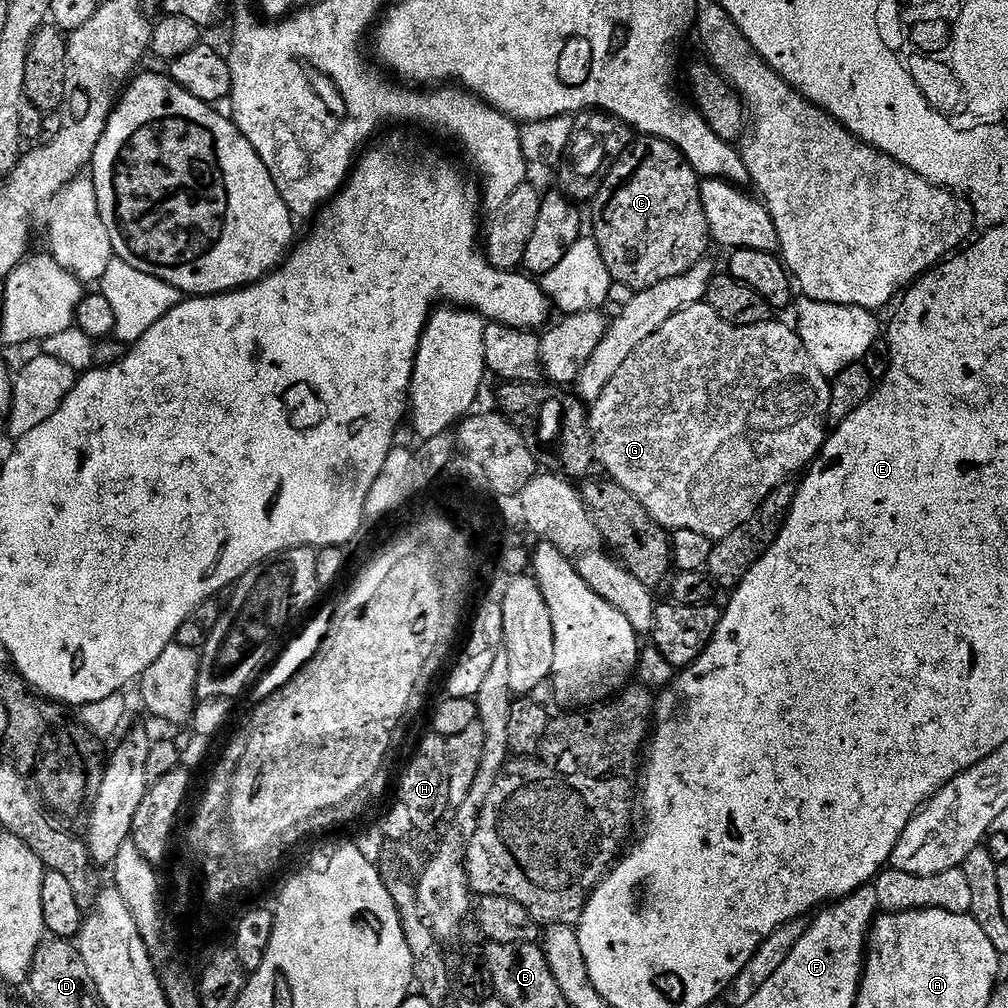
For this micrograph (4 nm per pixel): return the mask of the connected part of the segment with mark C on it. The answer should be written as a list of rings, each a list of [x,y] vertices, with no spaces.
[[[641,135],[633,139],[627,150],[610,165],[596,199],[591,201],[592,232],[591,239],[596,241],[602,254],[602,262],[606,262],[606,270],[610,270],[613,281],[617,285],[625,284],[628,290],[639,290],[658,286],[658,282],[666,282],[670,278],[678,278],[678,274],[686,274],[699,260],[709,255],[706,214],[700,201],[701,177],[686,162],[686,158],[673,144],[659,140],[656,136]]]

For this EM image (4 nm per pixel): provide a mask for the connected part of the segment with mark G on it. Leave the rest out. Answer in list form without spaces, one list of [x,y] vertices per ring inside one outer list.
[[[701,302],[674,314],[660,329],[642,346],[622,362],[622,366],[602,394],[590,408],[590,427],[592,429],[592,447],[594,455],[601,469],[605,468],[607,475],[617,484],[622,486],[650,515],[658,521],[665,530],[695,530],[711,540],[718,541],[726,538],[726,534],[733,532],[746,518],[750,518],[758,510],[758,506],[766,497],[779,488],[781,484],[791,481],[792,475],[803,473],[820,453],[826,439],[824,424],[826,425],[826,408],[822,403],[822,388],[816,385],[817,377],[814,369],[808,363],[808,355],[800,341],[795,327],[788,324],[751,324],[738,326],[728,324],[706,302]]]

